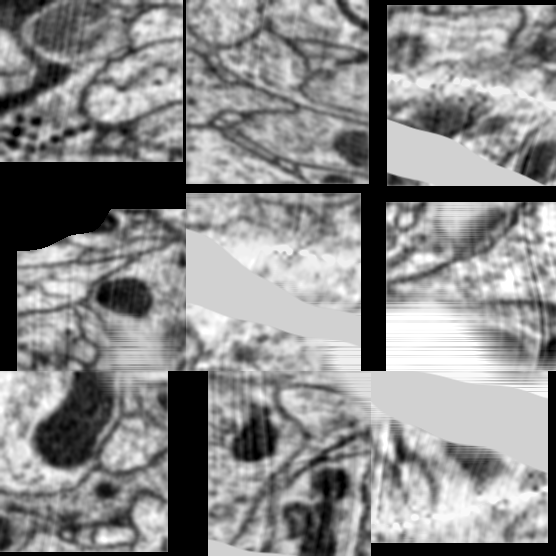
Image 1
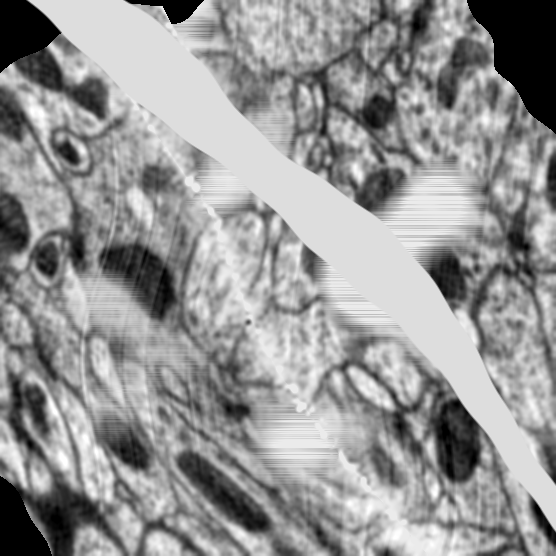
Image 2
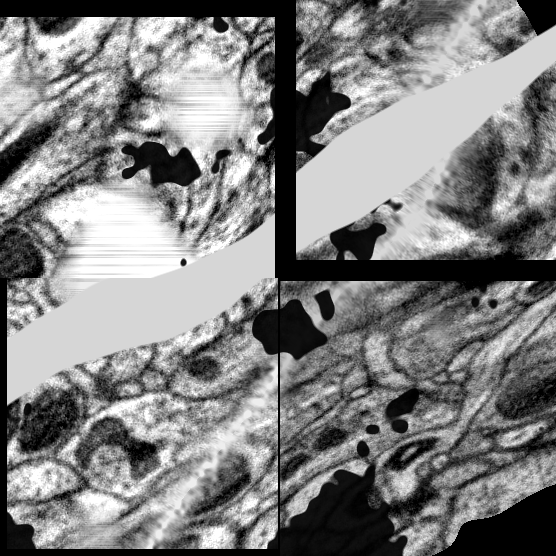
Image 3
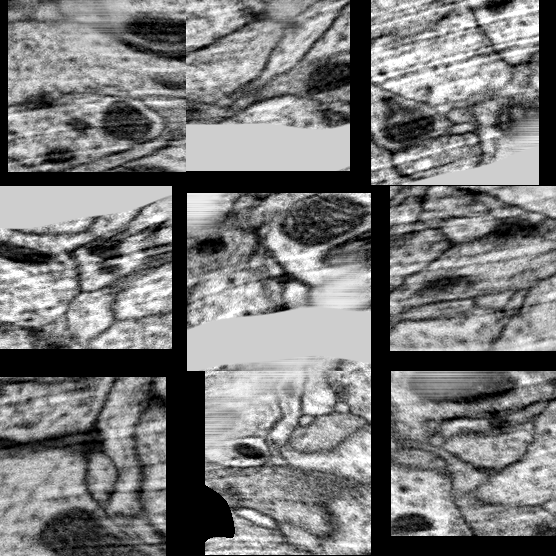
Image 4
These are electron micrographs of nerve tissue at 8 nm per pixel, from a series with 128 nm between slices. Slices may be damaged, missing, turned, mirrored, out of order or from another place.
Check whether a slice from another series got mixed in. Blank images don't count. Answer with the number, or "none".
none

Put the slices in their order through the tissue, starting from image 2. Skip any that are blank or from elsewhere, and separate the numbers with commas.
2, 3, 4, 1

